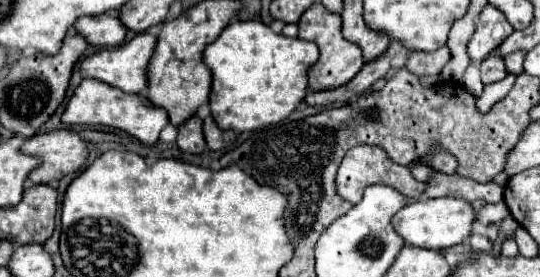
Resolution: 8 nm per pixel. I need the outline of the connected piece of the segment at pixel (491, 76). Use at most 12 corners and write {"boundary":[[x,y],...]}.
{"boundary":[[501,56],[481,62],[481,80],[491,84],[509,72]]}

